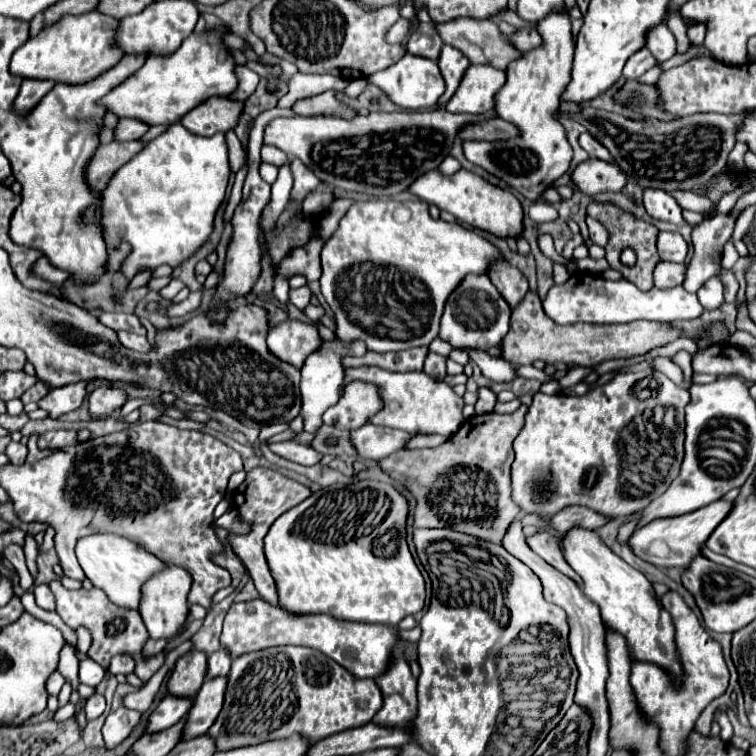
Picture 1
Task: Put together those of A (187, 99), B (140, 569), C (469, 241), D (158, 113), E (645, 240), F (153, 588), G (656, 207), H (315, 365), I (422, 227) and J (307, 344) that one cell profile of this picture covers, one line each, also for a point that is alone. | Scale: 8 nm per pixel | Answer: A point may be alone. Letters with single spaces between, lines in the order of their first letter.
A D
B
C I
E
F
G
H
J

